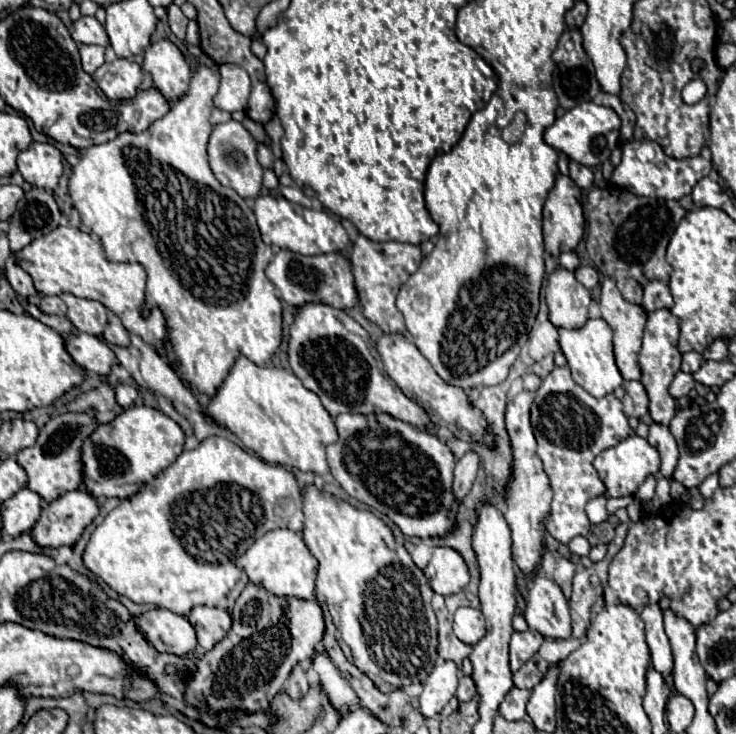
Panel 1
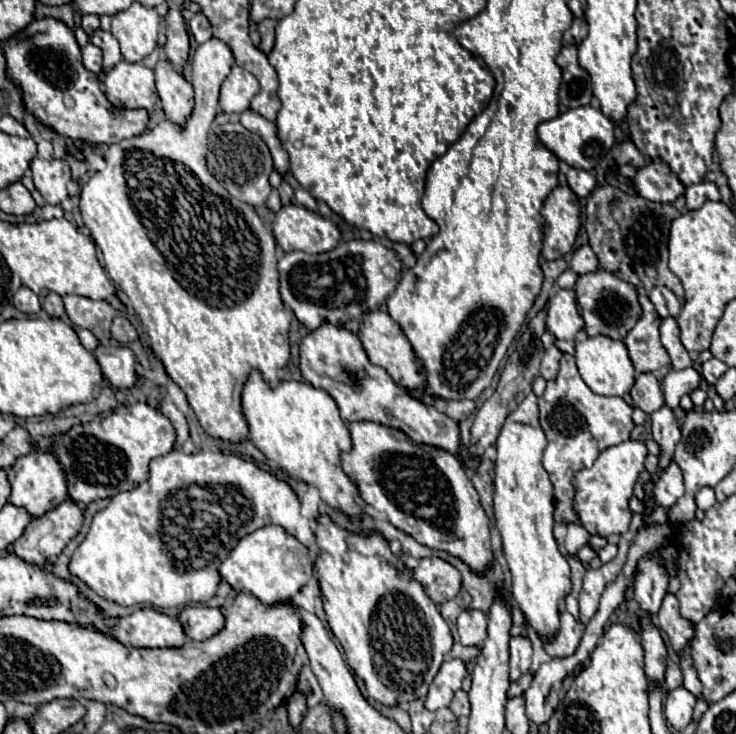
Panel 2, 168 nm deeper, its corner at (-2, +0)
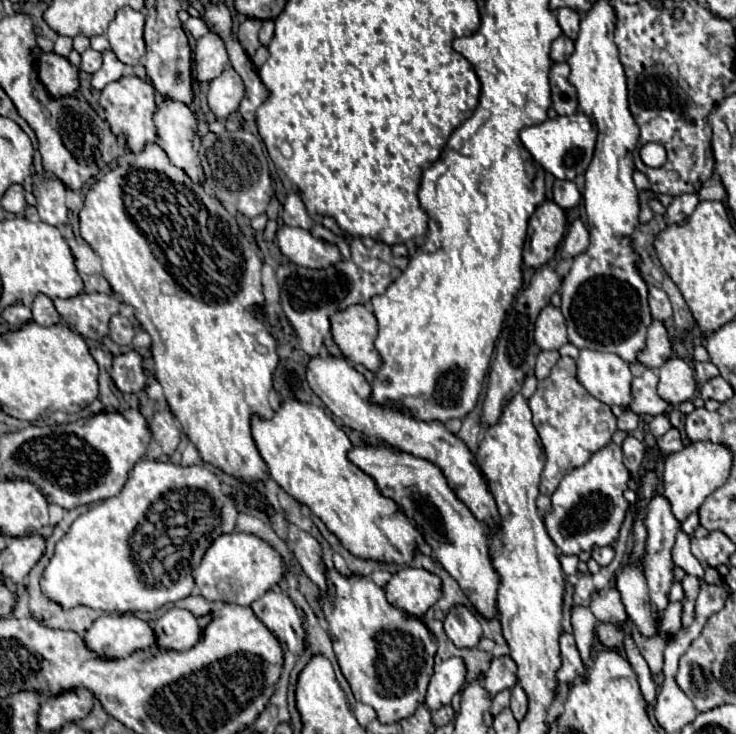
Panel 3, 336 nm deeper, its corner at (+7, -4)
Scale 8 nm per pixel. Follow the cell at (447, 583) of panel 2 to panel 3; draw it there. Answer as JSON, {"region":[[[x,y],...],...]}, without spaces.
{"region":[[[406,567],[394,573],[386,583],[386,597],[398,609],[404,609],[414,617],[424,617],[424,613],[442,597],[442,581],[426,569]]]}

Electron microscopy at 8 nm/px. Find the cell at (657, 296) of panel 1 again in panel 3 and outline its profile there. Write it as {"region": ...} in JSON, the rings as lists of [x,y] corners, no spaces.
{"region":[[[650,287],[650,295],[648,295],[648,305],[652,311],[652,317],[658,321],[666,321],[672,317],[672,305],[668,301],[668,295],[658,289],[658,287]]]}

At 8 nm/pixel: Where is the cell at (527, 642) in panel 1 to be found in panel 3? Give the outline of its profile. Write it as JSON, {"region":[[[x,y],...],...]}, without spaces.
{"region":[[[504,655],[504,657],[494,657],[492,659],[492,665],[486,673],[486,679],[484,679],[484,687],[490,695],[496,695],[504,689],[512,689],[514,685],[518,683],[516,679],[516,663],[512,661],[510,655]]]}

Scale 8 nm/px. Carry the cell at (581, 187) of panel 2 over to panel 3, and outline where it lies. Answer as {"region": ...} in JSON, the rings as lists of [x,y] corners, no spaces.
{"region":[[[554,181],[554,201],[562,209],[570,209],[578,205],[580,199],[582,199],[582,193],[574,181]]]}

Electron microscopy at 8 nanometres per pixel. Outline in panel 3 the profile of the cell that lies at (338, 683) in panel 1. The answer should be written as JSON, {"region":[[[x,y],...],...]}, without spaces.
{"region":[[[280,589],[268,591],[264,597],[254,601],[252,611],[260,621],[280,639],[286,643],[286,647],[294,655],[302,655],[306,649],[306,629],[304,621],[306,615],[300,607],[292,603],[288,595],[284,595]]]}

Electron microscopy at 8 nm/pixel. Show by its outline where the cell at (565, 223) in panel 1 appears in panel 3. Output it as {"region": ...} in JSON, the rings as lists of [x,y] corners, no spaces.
{"region":[[[544,201],[536,207],[528,223],[530,253],[536,257],[532,267],[542,267],[554,259],[558,247],[562,244],[567,229],[566,213],[554,201]]]}

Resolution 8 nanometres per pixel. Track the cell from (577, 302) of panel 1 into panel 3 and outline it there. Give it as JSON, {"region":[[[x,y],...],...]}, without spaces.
{"region":[[[546,305],[540,311],[540,317],[536,319],[534,339],[536,339],[536,345],[540,349],[544,349],[544,351],[546,349],[558,349],[560,345],[568,343],[564,315],[562,315],[562,311],[558,307]]]}

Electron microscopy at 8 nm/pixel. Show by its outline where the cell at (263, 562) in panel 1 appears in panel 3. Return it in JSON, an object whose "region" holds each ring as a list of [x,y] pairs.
{"region":[[[228,533],[224,537],[218,537],[210,545],[208,553],[204,555],[204,561],[196,567],[196,573],[192,575],[206,599],[236,605],[252,605],[274,585],[280,585],[284,573],[284,557],[270,543],[250,533]]]}

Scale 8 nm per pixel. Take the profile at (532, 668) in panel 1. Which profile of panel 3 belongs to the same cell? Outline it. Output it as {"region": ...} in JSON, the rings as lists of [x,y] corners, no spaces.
{"region":[[[506,689],[506,691],[500,691],[500,693],[494,697],[494,701],[492,701],[492,715],[500,713],[500,709],[508,707],[508,703],[510,703],[510,691],[508,691],[508,689]]]}

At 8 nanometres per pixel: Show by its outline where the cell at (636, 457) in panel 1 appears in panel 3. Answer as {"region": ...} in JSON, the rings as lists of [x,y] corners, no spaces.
{"region":[[[610,443],[604,449],[596,451],[582,467],[564,475],[552,495],[552,513],[544,517],[550,539],[564,555],[594,551],[616,541],[620,525],[628,511],[628,501],[622,497],[628,481],[630,475],[622,463],[622,447],[616,443]]]}

